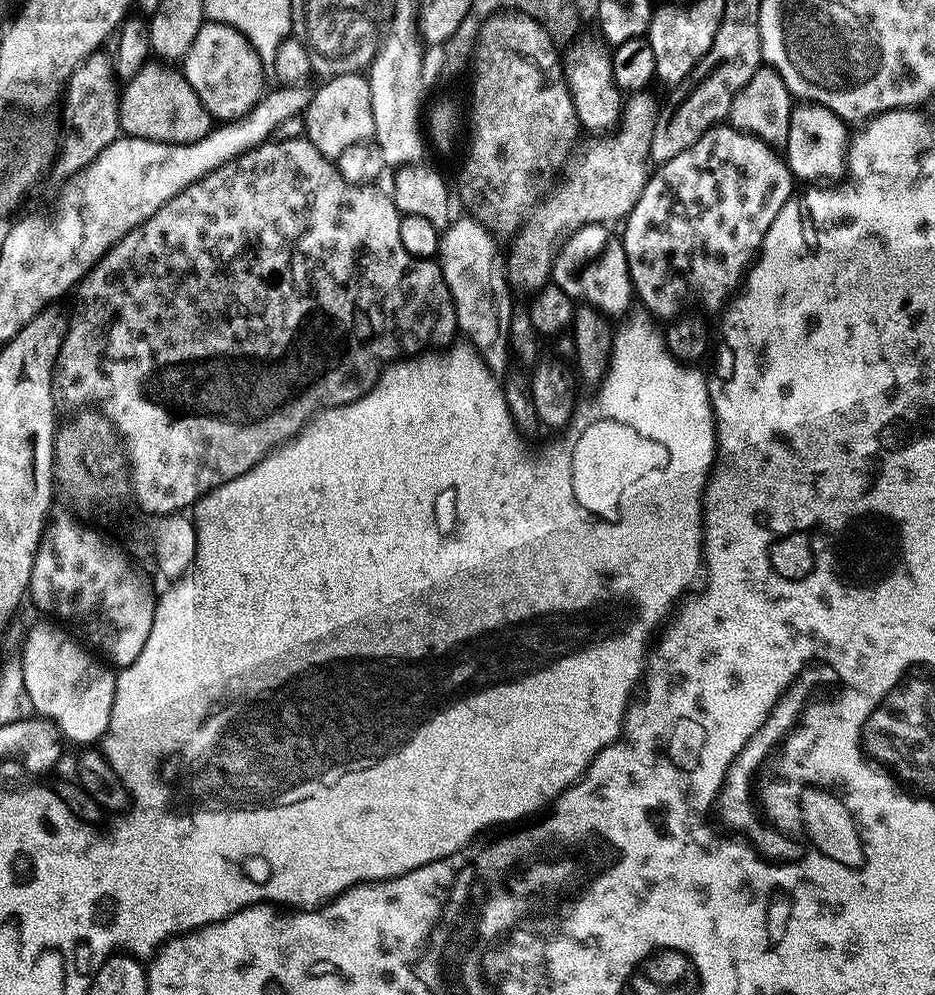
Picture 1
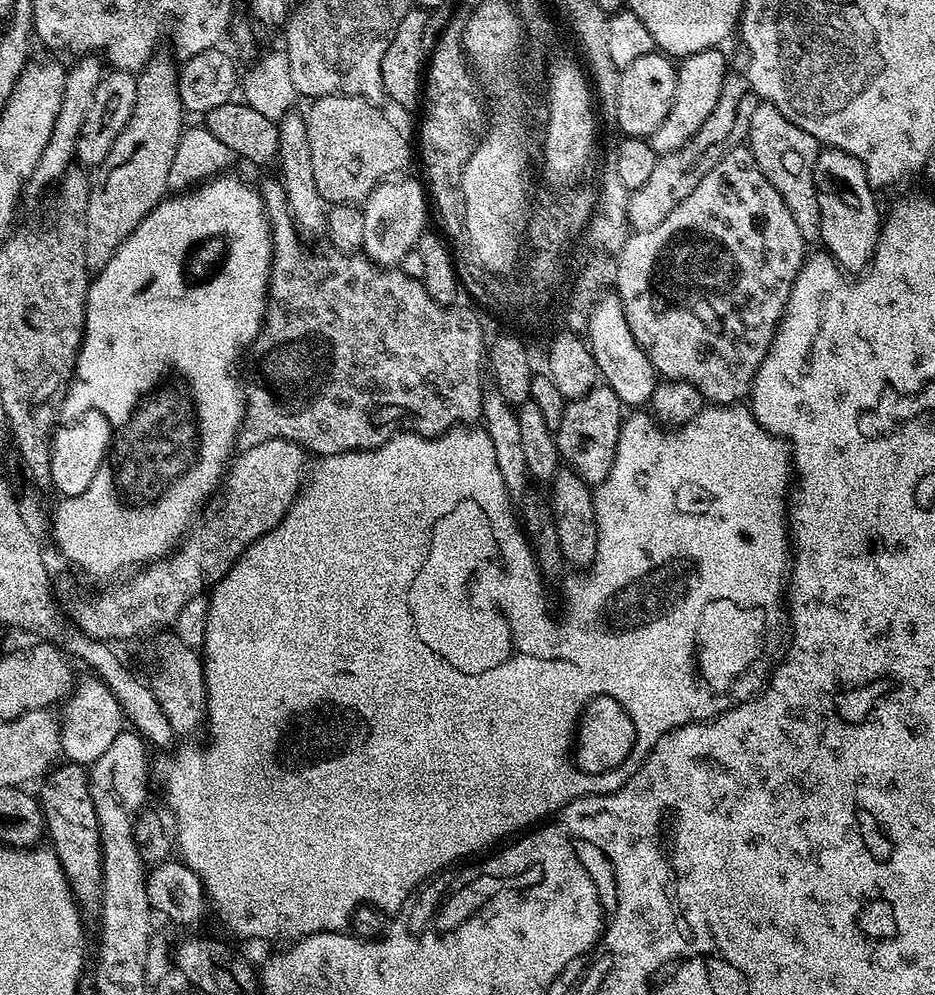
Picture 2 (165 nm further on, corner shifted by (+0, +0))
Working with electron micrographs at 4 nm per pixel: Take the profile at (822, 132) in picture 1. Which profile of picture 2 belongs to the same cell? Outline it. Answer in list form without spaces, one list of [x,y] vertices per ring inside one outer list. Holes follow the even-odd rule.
[[[825,147],[816,159],[814,182],[820,207],[819,239],[824,240],[823,247],[845,273],[863,273],[872,262],[880,237],[882,212],[876,209],[877,193],[868,181],[862,162],[842,150]]]

